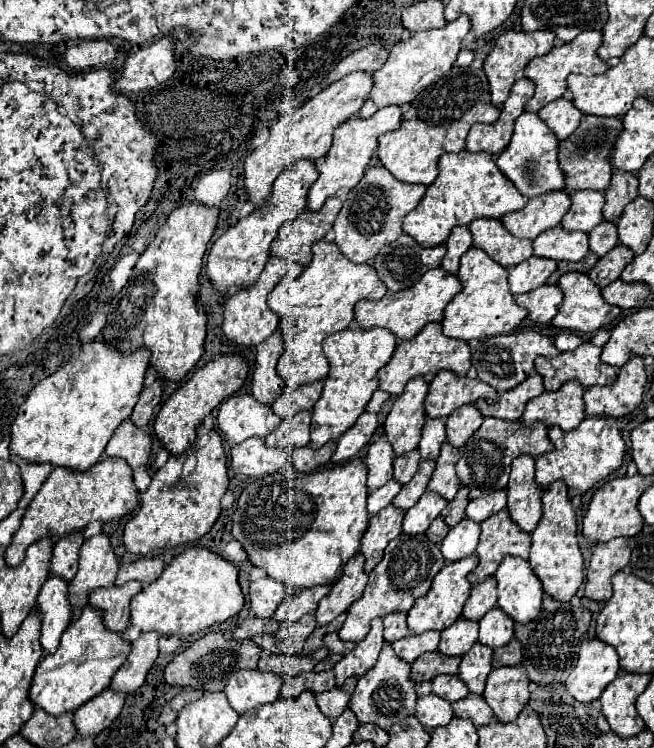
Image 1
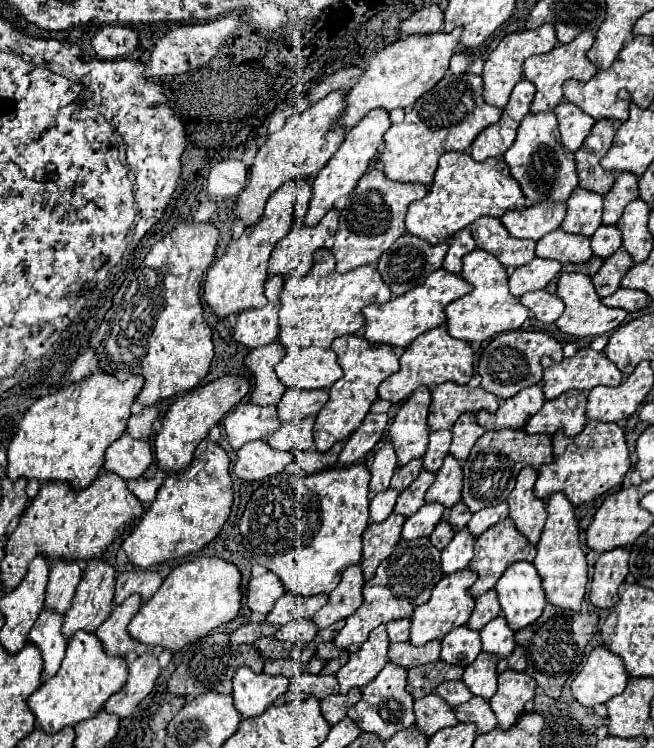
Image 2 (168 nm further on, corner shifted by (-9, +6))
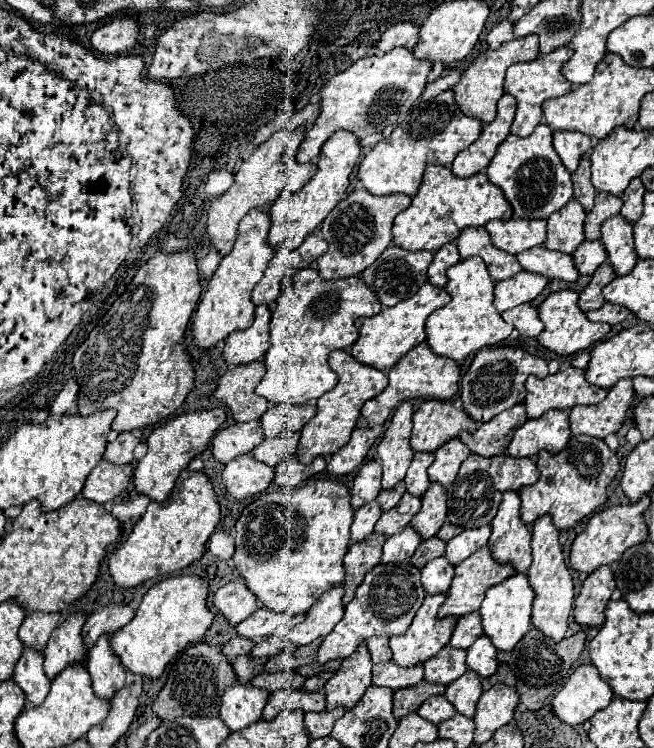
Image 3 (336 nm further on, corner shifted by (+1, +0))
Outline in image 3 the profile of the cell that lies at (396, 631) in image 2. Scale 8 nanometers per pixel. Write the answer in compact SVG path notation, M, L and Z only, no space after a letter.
M374 636L366 642L370 654L372 654L372 660L374 664L376 662L388 662L392 658L392 650L390 650L390 644L388 644L388 636Z

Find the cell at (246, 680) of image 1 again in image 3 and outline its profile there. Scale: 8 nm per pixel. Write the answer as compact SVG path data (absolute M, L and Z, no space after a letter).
M234 684L222 694L220 718L236 732L262 718L262 710L268 702L268 690L258 690L254 684Z

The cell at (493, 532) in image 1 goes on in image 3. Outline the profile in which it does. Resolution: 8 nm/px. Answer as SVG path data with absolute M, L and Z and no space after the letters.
M482 546L482 550L476 550L472 556L468 556L464 562L460 562L456 566L456 576L454 576L452 586L448 590L448 598L440 606L440 616L464 616L468 612L478 610L484 600L486 590L500 584L502 580L506 580L512 574L514 574L512 564L502 564L502 562L494 560L490 546Z

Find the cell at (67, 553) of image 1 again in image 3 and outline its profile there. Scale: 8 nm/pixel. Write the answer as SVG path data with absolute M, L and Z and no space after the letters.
M32 612L26 616L26 620L20 626L20 640L24 642L24 646L34 646L44 650L50 632L58 626L60 622L60 612L56 614L46 614L46 612Z

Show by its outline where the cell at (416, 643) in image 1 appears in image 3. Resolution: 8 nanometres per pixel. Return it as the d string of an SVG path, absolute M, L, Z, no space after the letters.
M378 662L372 668L372 684L386 686L392 690L414 686L424 678L424 664L398 666L396 662Z

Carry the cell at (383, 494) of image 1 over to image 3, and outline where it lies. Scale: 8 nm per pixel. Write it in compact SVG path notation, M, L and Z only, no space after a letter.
M376 500L358 508L354 512L354 522L352 522L352 542L358 542L358 540L370 536L380 514L382 514L382 508L378 506Z

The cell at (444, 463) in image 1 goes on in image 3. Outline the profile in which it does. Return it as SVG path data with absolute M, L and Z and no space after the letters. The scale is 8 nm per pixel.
M432 482L422 496L420 512L412 518L412 526L418 530L422 540L436 536L436 532L446 520L446 512L446 490L442 488L442 484Z

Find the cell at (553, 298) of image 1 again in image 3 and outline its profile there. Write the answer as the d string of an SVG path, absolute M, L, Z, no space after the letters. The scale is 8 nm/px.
M530 302L502 312L502 318L506 322L512 322L522 336L538 336L544 330L544 324L538 316L538 308Z

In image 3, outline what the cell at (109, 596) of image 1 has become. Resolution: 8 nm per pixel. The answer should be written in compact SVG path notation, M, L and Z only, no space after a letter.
M102 634L88 654L88 672L96 696L112 698L126 682L126 668L118 662L118 656L110 648L110 636Z

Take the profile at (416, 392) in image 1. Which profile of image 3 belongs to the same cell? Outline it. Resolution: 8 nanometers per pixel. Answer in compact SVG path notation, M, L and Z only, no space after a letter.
M402 402L392 420L388 430L384 432L382 442L378 444L378 458L384 466L382 488L392 488L398 480L402 480L408 472L412 462L412 446L410 446L410 432L412 432L412 414L414 408L410 402Z

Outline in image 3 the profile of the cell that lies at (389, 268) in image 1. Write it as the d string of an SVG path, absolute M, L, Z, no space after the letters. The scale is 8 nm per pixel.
M390 246L366 272L362 272L362 280L376 292L376 296L384 306L394 306L404 298L414 296L418 288L426 282L428 278L426 272L432 258L434 258L432 252L410 252L410 250L402 250L400 246Z

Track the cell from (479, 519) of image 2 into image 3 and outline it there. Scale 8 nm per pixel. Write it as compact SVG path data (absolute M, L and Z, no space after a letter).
M490 526L468 528L446 544L446 558L452 564L458 564L458 562L466 560L470 554L474 554L480 546L484 546L488 542L488 538L490 538Z

